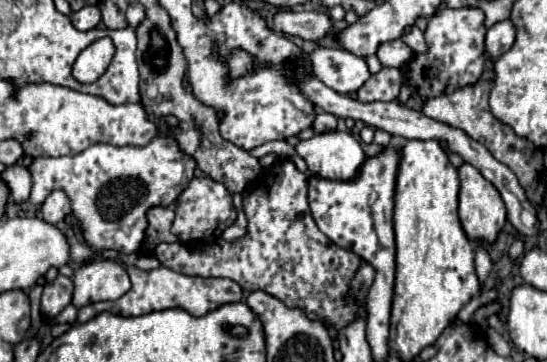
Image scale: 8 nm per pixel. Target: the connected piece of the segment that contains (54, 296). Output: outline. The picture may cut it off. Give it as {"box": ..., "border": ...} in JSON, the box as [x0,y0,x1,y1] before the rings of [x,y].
{"box":[41,275,73,317],"border":[[[57,275],[43,287],[41,313],[45,317],[59,315],[71,303],[71,295],[73,295],[73,281],[65,275]]]}

